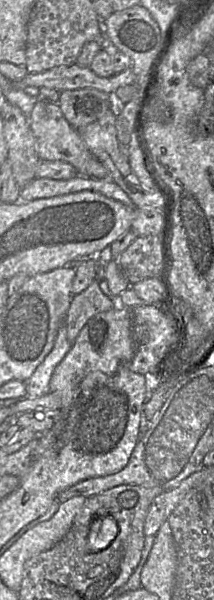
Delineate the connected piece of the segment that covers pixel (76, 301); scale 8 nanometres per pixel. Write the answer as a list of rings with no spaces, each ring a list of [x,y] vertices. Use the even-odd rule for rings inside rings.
[[[93,281],[83,292],[72,296],[64,321],[68,340],[74,343],[89,319],[112,309],[114,309],[113,301],[101,291],[98,281]]]

